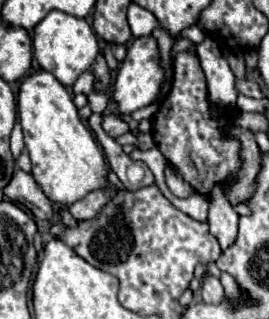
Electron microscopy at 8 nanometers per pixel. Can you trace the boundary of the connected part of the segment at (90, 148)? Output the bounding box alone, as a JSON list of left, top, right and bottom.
[16,69,110,207]

